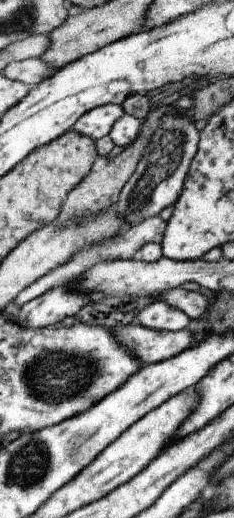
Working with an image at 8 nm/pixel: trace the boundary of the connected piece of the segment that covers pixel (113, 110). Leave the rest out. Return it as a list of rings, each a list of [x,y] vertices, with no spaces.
[[[121,105],[95,107],[77,120],[72,130],[96,141],[105,134],[109,134],[115,121],[123,115],[124,110]]]

